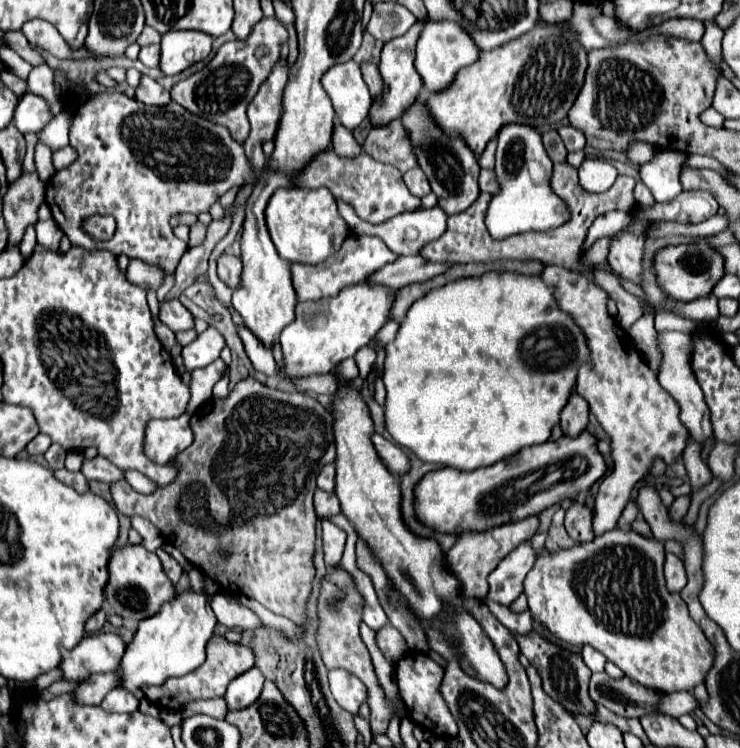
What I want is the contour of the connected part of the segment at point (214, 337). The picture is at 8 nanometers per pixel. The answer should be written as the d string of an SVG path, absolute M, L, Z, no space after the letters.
M208 326L202 334L198 334L198 338L192 344L182 348L182 366L184 366L182 382L188 386L192 370L204 368L210 362L214 362L224 346L226 346L224 336L214 326Z

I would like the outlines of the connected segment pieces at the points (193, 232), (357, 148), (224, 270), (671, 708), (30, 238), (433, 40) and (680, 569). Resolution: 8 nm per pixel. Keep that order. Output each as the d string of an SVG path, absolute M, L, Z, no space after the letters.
M194 224L194 226L190 226L190 242L188 242L188 246L196 246L196 244L200 244L202 240L204 240L204 234L206 234L206 226L204 224Z
M342 125L335 126L332 136L334 152L362 152L362 147L356 142L353 133Z
M220 254L220 258L216 260L216 266L218 266L218 276L220 280L224 280L228 286L236 288L238 282L240 282L240 272L242 272L242 262L238 256L232 256L232 254Z
M672 692L664 698L660 710L662 710L662 714L670 714L672 718L678 718L678 716L692 713L698 706L692 693Z
M30 225L27 227L23 240L20 243L20 251L24 259L28 259L31 255L33 248L36 244L36 234L34 225Z
M426 22L416 44L418 74L422 76L426 90L438 92L454 80L460 68L476 62L480 54L480 48L472 42L472 38L468 38L468 34L464 34L464 30L460 30L460 26L456 26L456 22Z
M666 552L666 564L664 564L664 574L666 574L666 586L670 592L680 592L686 584L686 572L684 572L684 562L672 554Z

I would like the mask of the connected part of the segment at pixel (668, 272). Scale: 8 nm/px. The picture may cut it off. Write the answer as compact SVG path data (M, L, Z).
M704 242L678 244L678 246L666 246L658 250L654 256L654 268L656 268L656 282L668 296L682 302L690 302L690 300L708 296L712 292L714 284L724 274L724 260L716 252L716 248Z

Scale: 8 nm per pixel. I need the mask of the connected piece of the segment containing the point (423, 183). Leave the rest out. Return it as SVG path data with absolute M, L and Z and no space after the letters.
M418 166L418 168L408 170L408 172L404 174L404 182L406 182L406 186L412 190L412 194L414 194L414 196L418 196L418 198L422 198L424 194L428 194L428 192L430 192L428 178L426 178L426 176L424 176L424 172L420 170L420 166Z

